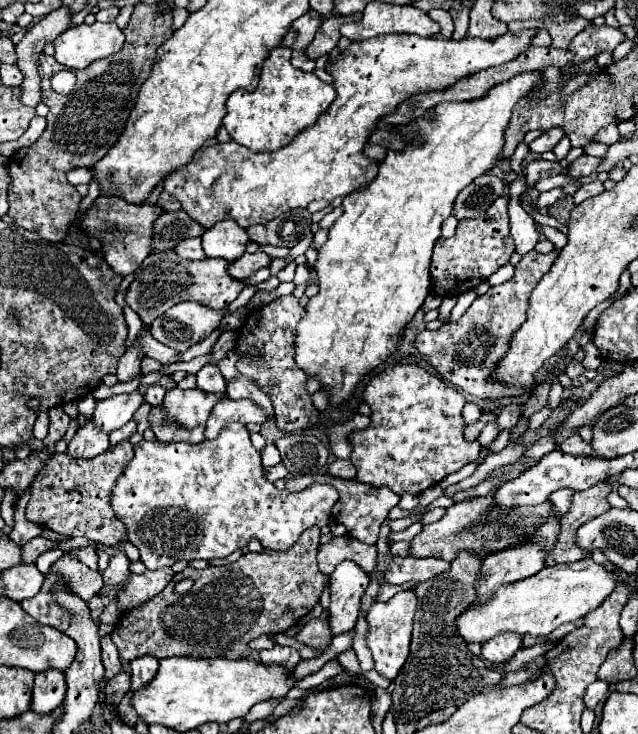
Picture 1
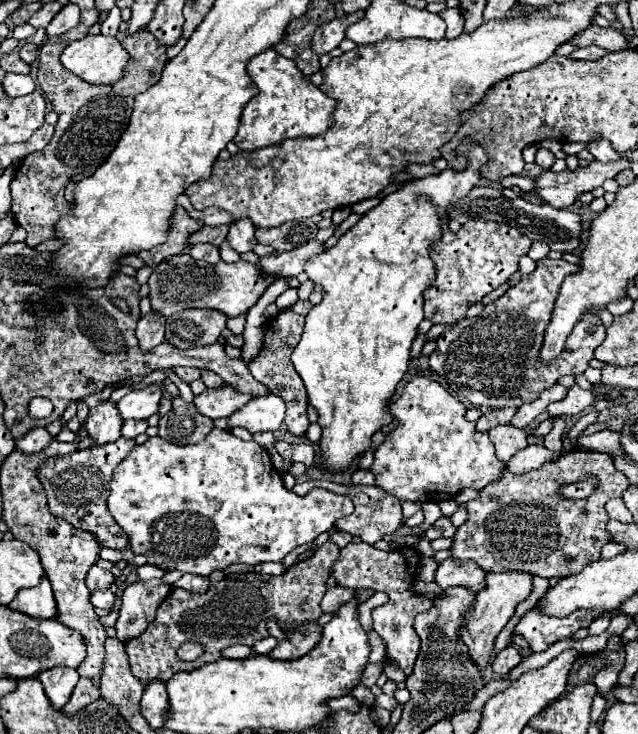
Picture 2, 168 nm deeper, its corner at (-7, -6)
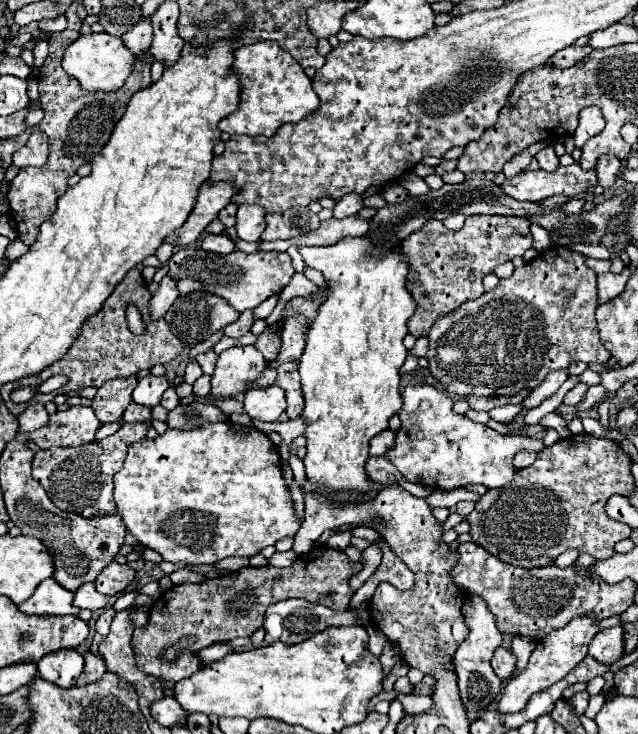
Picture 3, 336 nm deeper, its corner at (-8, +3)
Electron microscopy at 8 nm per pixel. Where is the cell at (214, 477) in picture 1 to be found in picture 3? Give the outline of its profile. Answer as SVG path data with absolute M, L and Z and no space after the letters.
M218 421L218 423L206 423L196 429L168 429L164 435L158 435L156 439L142 439L134 443L128 449L124 467L116 473L114 477L114 503L116 511L124 517L126 529L146 547L158 551L164 561L172 563L188 563L188 565L214 565L220 559L226 557L254 557L258 555L264 547L274 545L282 537L294 537L296 531L300 529L300 521L294 515L294 503L290 501L288 489L284 487L284 477L282 477L282 467L280 467L280 453L278 447L268 439L266 433L260 433L254 427L246 425L236 425L230 421Z

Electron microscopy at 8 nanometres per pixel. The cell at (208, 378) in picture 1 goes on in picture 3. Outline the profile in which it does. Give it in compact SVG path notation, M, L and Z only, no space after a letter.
M210 349L210 351L202 353L202 355L198 355L198 357L196 357L196 361L198 361L198 363L200 363L200 367L204 369L204 373L212 375L214 365L216 365L216 361L218 361L218 355L216 355L216 353Z

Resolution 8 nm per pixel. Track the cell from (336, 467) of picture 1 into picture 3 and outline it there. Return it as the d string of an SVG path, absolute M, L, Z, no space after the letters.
M370 457L366 471L372 481L384 487L396 487L398 481L402 479L400 471L396 471L396 467L386 457Z

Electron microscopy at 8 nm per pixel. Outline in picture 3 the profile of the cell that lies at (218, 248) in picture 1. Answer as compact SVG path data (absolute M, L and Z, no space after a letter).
M240 205L238 215L236 215L238 237L244 241L260 241L260 235L266 227L264 215L266 211L260 205Z

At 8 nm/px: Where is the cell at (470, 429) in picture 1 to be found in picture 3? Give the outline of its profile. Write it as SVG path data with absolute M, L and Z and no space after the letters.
M518 393L514 397L466 397L470 409L476 409L476 411L490 411L494 407L500 407L500 405L508 405L508 403L522 403L524 395Z

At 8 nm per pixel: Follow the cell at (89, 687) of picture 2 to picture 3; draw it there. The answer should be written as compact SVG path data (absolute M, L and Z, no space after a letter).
M90 651L84 653L84 659L86 659L86 665L84 665L84 671L82 675L78 677L78 687L82 685L88 685L88 683L94 683L96 679L100 679L104 673L106 673L106 667L104 667L104 659L100 659L100 655L94 655Z

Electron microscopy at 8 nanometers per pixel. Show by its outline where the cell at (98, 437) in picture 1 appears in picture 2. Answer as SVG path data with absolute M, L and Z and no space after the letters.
M103 402L97 408L93 408L85 420L89 438L93 440L91 446L103 446L107 442L113 442L121 436L121 416L115 412L115 404Z

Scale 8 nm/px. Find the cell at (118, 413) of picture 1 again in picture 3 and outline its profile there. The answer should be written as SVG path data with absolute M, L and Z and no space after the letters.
M146 375L138 381L132 397L134 403L146 405L146 407L156 407L162 399L162 393L170 387L166 377L156 377L156 375Z

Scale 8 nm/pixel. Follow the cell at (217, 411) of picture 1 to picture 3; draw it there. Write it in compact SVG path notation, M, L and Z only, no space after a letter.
M268 387L268 389L250 389L246 391L244 411L248 417L258 417L262 421L278 421L278 417L286 409L284 389L282 387Z

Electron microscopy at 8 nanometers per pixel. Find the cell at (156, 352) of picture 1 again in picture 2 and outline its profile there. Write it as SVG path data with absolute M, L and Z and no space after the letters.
M175 366L173 372L175 372L181 380L185 380L185 382L193 382L193 380L201 378L201 370L199 370L199 368L181 368L181 366Z

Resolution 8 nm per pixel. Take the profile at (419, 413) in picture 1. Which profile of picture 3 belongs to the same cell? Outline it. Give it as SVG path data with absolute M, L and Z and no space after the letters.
M408 385L402 393L404 405L398 411L402 427L396 433L396 445L386 453L386 459L414 483L430 489L458 489L464 485L482 483L490 489L504 487L514 477L512 459L518 451L530 449L540 453L542 439L500 435L486 425L474 423L452 411L454 399L430 385Z

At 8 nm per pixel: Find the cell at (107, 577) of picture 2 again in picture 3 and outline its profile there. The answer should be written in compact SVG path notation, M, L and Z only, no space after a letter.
M110 563L98 575L98 579L94 583L96 583L96 589L104 595L120 595L134 583L134 575L136 575L136 571L130 569L128 565Z

